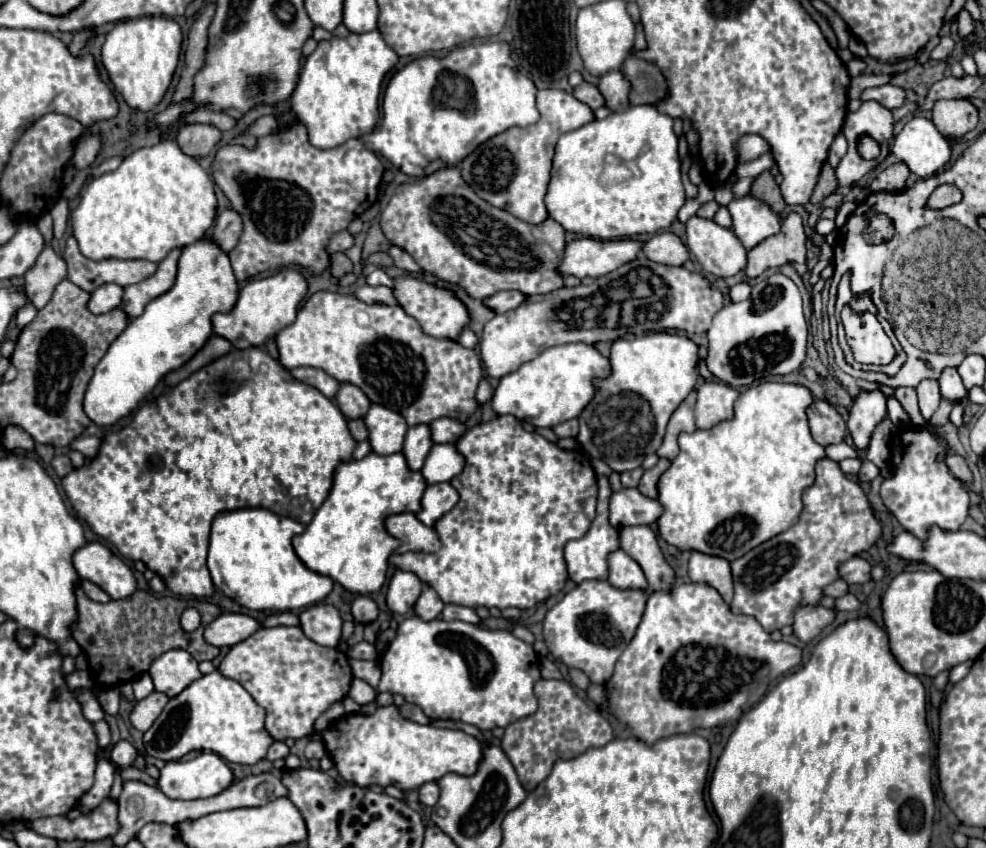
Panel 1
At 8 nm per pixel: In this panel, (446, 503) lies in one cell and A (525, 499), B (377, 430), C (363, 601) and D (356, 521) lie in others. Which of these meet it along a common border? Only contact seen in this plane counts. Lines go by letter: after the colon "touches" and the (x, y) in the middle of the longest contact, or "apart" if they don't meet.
A: touches (452, 507)
B: apart
C: apart
D: touches (421, 500)

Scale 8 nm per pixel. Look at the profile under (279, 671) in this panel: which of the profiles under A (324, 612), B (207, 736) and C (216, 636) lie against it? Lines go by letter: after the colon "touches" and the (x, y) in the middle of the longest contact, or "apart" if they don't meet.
A: touches (314, 641)
B: touches (252, 698)
C: touches (245, 638)

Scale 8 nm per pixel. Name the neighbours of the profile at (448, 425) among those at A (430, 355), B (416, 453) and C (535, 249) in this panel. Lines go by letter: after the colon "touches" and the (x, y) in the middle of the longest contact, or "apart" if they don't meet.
A: touches (449, 417)
B: touches (431, 433)
C: apart

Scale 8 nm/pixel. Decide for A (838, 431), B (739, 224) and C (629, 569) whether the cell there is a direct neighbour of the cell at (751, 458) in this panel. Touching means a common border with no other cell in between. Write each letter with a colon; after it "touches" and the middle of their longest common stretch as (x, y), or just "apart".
A: touches (809, 426)
B: apart
C: apart

